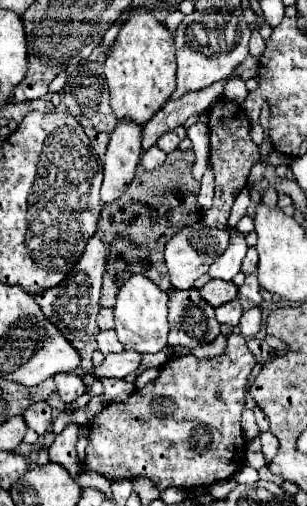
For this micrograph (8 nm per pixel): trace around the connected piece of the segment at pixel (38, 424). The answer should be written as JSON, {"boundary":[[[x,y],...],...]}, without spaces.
{"boundary":[[[36,402],[32,404],[26,412],[24,412],[24,420],[28,424],[30,430],[34,430],[36,434],[46,434],[52,426],[52,416],[50,416],[50,406],[48,402]]]}

